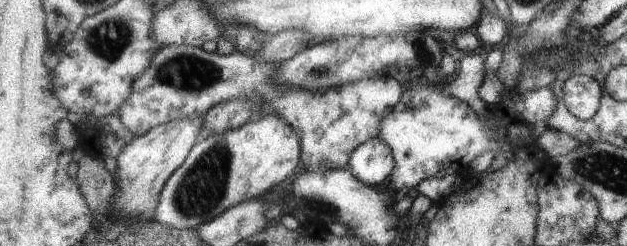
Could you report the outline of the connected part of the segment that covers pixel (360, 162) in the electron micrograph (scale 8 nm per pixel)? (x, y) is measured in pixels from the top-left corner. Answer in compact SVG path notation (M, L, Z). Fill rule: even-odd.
M377 136L360 145L350 161L350 169L355 176L369 185L381 185L396 166L393 148Z

